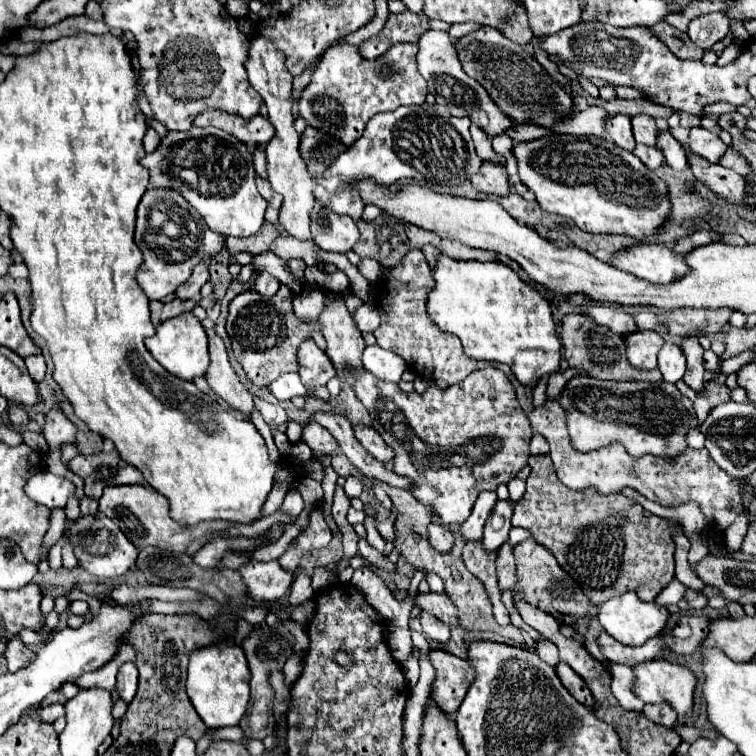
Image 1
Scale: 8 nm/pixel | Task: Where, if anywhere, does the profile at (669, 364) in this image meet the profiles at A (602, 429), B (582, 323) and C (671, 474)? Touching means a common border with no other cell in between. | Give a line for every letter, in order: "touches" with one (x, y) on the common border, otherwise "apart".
A: touches (668, 381)
B: touches (660, 373)
C: apart

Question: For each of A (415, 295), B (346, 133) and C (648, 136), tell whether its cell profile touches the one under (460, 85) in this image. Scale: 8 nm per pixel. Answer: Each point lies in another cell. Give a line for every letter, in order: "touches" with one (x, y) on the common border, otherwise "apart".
A: apart
B: touches (418, 69)
C: apart

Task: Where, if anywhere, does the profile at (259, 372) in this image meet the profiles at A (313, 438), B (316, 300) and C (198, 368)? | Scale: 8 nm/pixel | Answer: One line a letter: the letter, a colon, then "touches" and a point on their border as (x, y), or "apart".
A: apart
B: touches (296, 315)
C: apart

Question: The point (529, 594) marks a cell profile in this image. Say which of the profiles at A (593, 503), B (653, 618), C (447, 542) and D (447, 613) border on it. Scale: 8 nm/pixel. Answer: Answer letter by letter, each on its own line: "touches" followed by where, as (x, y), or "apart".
A: touches (565, 571)
B: touches (599, 620)
C: apart
D: apart

